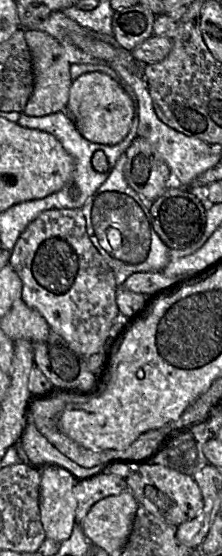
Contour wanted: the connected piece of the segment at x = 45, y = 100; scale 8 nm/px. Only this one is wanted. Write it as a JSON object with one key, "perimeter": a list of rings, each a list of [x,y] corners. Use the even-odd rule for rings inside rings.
{"perimeter":[[[25,30],[25,40],[32,58],[34,88],[23,113],[28,116],[40,117],[67,111],[72,79],[69,71],[71,64],[63,46],[57,39],[40,30]]]}

